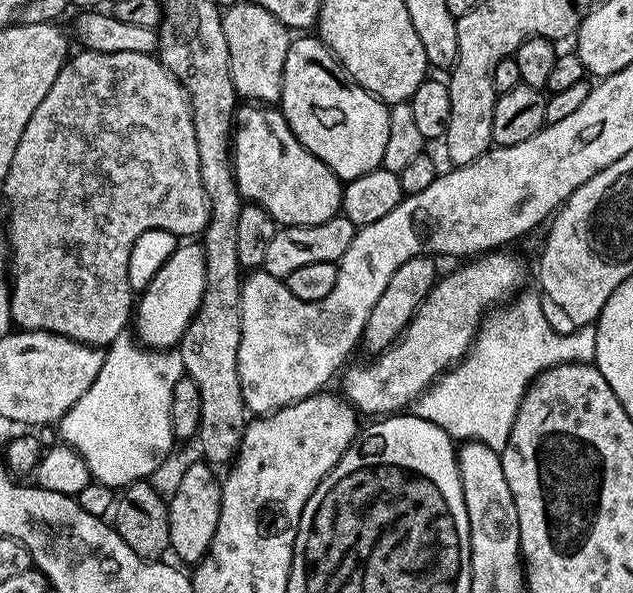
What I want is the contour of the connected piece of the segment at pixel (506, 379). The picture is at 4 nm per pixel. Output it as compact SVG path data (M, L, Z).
M523 290L505 305L487 314L466 356L436 379L419 399L414 400L413 415L432 421L432 425L440 425L440 429L444 429L444 433L448 433L455 441L483 443L488 445L488 449L501 453L512 433L520 401L526 396L527 389L534 384L537 375L565 363L593 363L596 326L578 325L570 329L574 331L566 331L561 335L550 324L550 319L542 308L543 296L537 290L534 291Z

